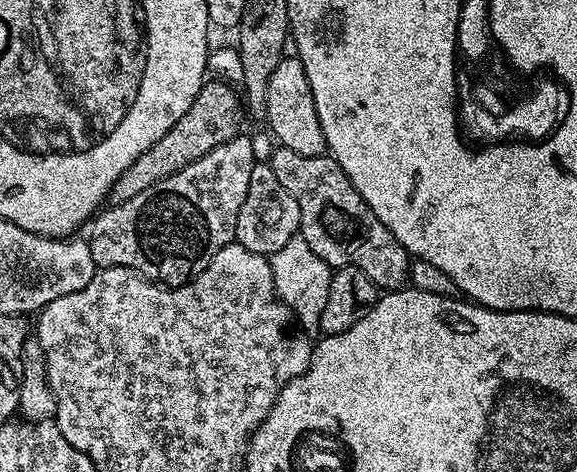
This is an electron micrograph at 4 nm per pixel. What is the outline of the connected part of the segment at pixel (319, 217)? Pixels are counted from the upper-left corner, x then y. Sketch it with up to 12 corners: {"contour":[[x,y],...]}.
{"contour":[[278,146],[268,163],[300,206],[300,234],[331,269],[379,290],[410,253],[329,154]]}

